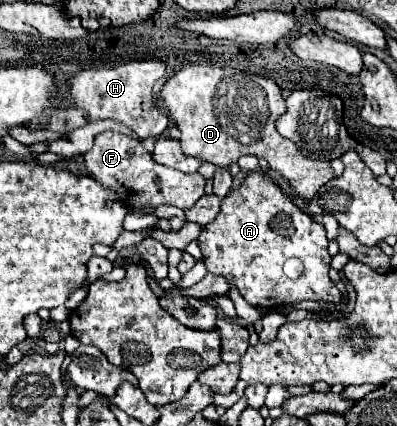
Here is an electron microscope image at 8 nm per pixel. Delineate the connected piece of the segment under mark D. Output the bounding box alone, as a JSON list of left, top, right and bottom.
[159,65,335,199]

